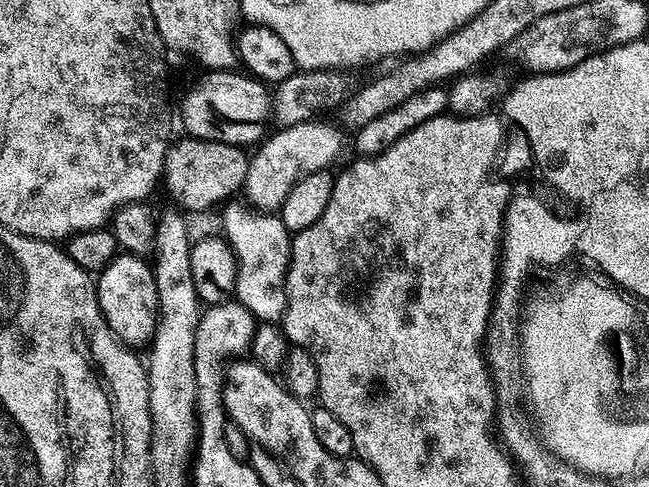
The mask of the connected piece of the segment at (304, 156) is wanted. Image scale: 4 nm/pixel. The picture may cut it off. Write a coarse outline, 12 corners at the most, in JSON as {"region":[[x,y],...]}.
{"region":[[335,123],[273,131],[251,153],[242,192],[264,214],[340,152]]}

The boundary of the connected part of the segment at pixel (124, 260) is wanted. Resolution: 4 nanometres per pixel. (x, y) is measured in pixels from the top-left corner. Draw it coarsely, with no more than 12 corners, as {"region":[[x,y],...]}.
{"region":[[117,254],[99,273],[100,309],[133,350],[160,317],[149,261]]}

